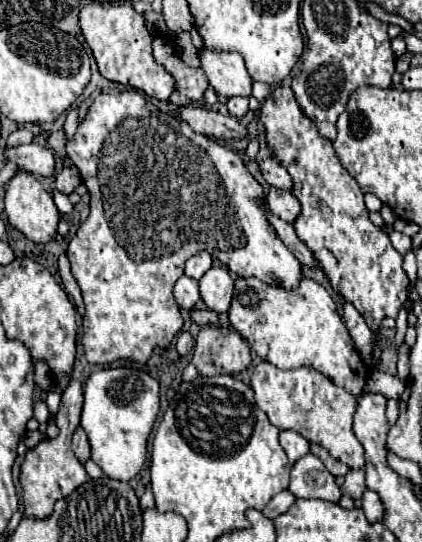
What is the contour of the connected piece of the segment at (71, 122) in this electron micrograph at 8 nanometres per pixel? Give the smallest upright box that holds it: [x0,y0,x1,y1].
[64,108,78,140]

